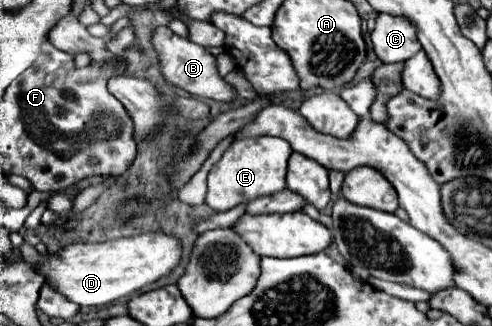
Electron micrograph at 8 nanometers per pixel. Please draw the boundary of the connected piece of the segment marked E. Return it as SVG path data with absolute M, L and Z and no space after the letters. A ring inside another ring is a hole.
M242 137L236 139L220 157L218 163L212 165L208 173L208 193L206 193L206 203L212 207L216 213L228 211L236 207L238 203L248 203L250 199L256 199L260 195L272 195L276 191L282 191L286 187L286 161L290 157L290 145L284 139L278 137Z

